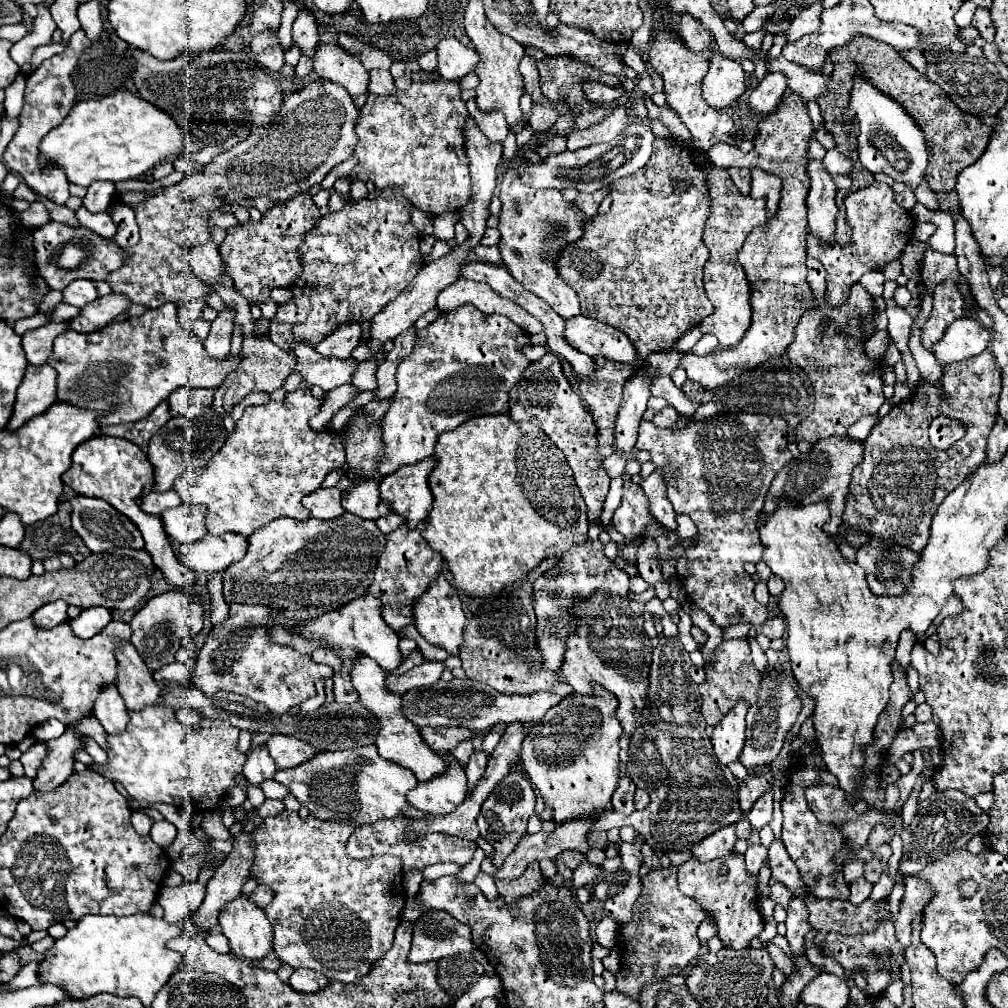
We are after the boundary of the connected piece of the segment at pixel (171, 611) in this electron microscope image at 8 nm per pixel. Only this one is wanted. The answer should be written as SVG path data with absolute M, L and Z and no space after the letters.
M171 590L151 598L131 620L131 644L137 648L139 656L151 672L161 670L165 664L175 660L177 650L181 648L181 636L193 638L203 628L203 606L189 598L181 590Z

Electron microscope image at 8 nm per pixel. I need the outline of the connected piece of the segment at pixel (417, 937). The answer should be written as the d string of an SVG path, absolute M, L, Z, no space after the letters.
M429 910L413 924L413 942L407 962L421 964L453 954L473 952L473 942L465 938L471 938L465 924L455 920L445 910Z

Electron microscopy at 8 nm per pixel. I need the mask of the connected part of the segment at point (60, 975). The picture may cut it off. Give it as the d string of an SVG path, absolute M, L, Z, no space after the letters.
M137 914L137 916L85 916L71 928L63 938L55 940L55 944L45 952L45 958L39 962L39 982L41 984L55 984L65 990L71 1000L87 1000L95 994L113 994L113 996L135 996L143 1002L143 1006L151 1006L153 996L163 988L163 984L171 978L171 974L181 966L181 956L169 952L165 942L173 936L187 932L191 936L205 936L201 928L191 924L165 924L163 918L153 918L151 914Z

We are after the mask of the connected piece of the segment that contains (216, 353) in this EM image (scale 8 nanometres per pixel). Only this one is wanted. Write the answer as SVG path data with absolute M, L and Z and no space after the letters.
M225 308L211 322L211 332L203 340L203 346L209 352L209 356L221 360L221 358L225 358L229 354L231 332L233 332L233 312L229 312L229 308Z

